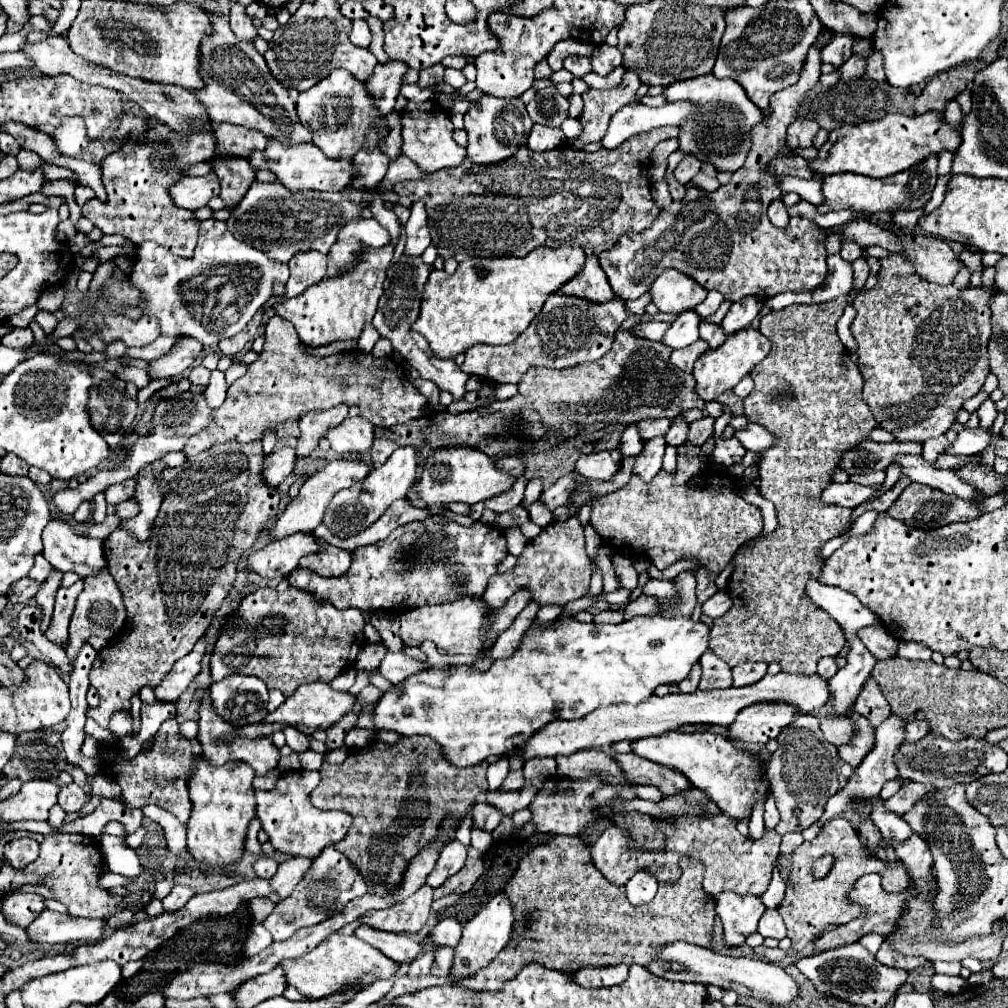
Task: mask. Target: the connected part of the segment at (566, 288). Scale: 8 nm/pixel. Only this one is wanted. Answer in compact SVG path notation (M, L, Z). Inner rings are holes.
M586 256L584 270L580 270L580 274L576 278L572 278L564 286L560 286L558 294L580 296L580 298L586 298L592 302L608 302L610 298L614 298L604 270L600 270L598 256Z

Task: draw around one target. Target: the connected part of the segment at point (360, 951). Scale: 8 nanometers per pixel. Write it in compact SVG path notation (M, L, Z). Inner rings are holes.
M336 932L330 938L326 938L324 942L320 942L308 954L288 960L288 962L280 962L280 968L284 970L284 976L288 978L288 986L294 986L304 996L324 998L346 986L352 986L352 984L364 986L364 982L360 978L366 972L374 974L378 980L386 980L396 972L398 964L392 962L388 956L384 956L380 950L366 944L364 940L360 940L356 936L342 936Z

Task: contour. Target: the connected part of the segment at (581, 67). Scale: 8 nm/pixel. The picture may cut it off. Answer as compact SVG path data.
M568 56L564 60L564 68L572 72L576 78L582 78L586 72L592 70L592 58L590 56Z

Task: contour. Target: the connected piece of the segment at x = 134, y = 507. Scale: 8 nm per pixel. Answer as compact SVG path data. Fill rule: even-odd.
M130 499L116 506L115 515L123 519L126 519L126 518L131 518L131 517L136 516L138 512L139 512L139 508L136 501Z

